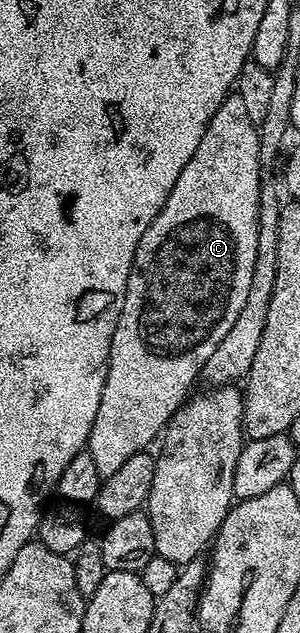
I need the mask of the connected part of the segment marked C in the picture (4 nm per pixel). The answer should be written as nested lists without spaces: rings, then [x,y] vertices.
[[[230,95],[214,111],[214,119],[206,127],[206,135],[202,135],[202,143],[198,143],[198,151],[190,155],[190,163],[182,167],[182,175],[178,175],[178,183],[174,183],[174,191],[170,191],[170,199],[158,211],[154,223],[146,227],[146,235],[138,243],[134,251],[134,263],[130,271],[130,279],[126,283],[126,295],[124,306],[120,312],[120,318],[114,331],[114,339],[108,356],[108,378],[102,387],[102,403],[98,403],[98,415],[94,415],[94,427],[88,436],[86,451],[94,459],[101,478],[114,475],[126,459],[135,453],[143,453],[149,448],[152,440],[163,434],[172,416],[179,411],[186,398],[193,392],[192,384],[198,381],[203,371],[203,365],[218,348],[218,343],[226,339],[230,327],[234,325],[235,319],[242,312],[242,307],[249,298],[250,283],[253,282],[254,265],[258,256],[258,213],[259,213],[259,189],[260,189],[260,163],[259,163],[259,131],[257,126],[250,119],[242,99]]]

